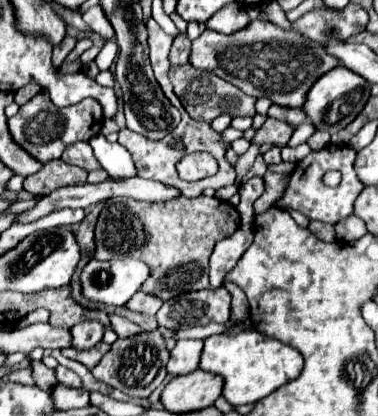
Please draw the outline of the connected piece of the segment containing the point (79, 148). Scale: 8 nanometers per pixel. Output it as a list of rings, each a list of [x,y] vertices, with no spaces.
[[[74,143],[74,145],[70,145],[70,147],[62,153],[62,159],[64,159],[66,163],[80,165],[80,167],[84,167],[84,169],[88,169],[88,171],[100,167],[100,163],[96,161],[96,157],[92,155],[90,143]]]

